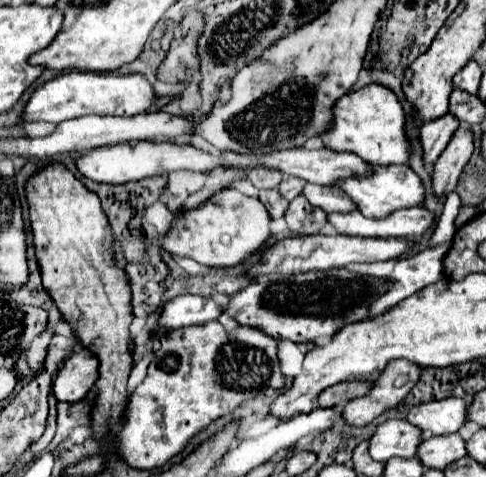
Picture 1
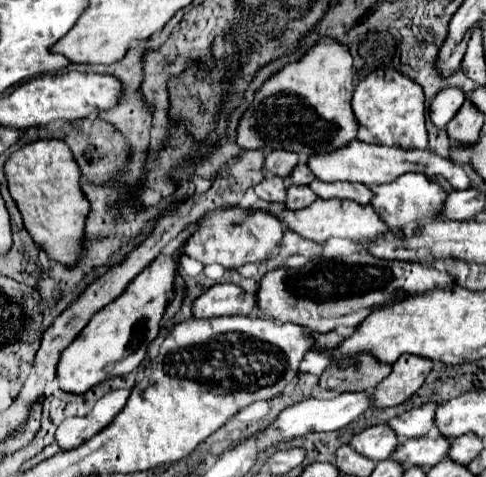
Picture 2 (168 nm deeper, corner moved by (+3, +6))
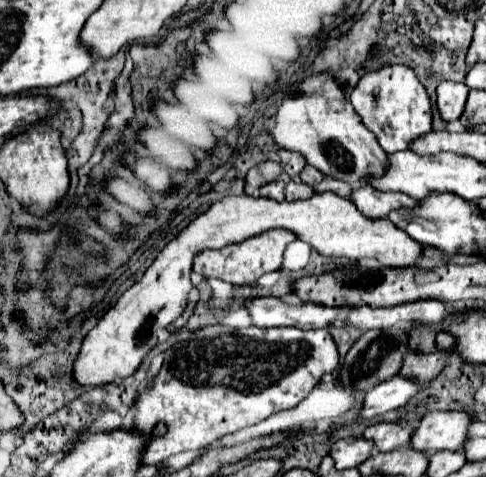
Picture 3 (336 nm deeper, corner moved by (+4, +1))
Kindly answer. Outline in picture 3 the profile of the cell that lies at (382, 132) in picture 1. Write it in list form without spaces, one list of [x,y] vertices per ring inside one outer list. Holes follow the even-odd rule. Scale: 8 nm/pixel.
[[[386,66],[382,70],[364,74],[352,90],[350,102],[360,114],[364,126],[378,138],[378,144],[386,152],[406,150],[414,138],[420,138],[432,130],[430,98],[414,70],[408,66]]]

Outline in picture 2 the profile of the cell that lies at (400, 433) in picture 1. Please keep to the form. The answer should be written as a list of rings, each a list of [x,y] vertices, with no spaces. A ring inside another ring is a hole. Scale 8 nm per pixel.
[[[375,425],[375,427],[367,427],[361,433],[353,435],[353,439],[349,441],[349,447],[361,453],[363,457],[381,461],[381,459],[387,459],[395,451],[397,443],[399,441],[395,433],[391,433],[387,425]]]

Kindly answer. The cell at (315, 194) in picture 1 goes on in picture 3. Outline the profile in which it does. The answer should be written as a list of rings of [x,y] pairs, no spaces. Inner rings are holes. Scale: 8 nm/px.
[[[372,186],[354,188],[350,194],[350,200],[358,206],[358,210],[368,218],[386,218],[392,210],[398,210],[402,206],[414,208],[416,200],[402,192],[380,192]]]

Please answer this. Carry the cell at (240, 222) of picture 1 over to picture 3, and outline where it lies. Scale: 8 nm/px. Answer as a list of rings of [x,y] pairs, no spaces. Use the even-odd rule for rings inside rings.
[[[268,230],[258,234],[258,238],[248,238],[246,242],[226,246],[222,250],[204,250],[194,258],[194,272],[204,278],[220,278],[238,286],[254,284],[262,274],[274,272],[282,266],[282,252],[292,240],[296,240],[296,234],[290,234],[290,230]]]

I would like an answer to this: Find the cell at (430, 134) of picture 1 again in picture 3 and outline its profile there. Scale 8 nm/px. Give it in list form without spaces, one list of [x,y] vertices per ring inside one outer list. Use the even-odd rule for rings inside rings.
[[[442,82],[438,86],[436,106],[438,106],[444,122],[452,122],[452,120],[460,118],[460,114],[464,110],[464,102],[468,98],[468,92],[470,92],[470,88],[460,82]]]

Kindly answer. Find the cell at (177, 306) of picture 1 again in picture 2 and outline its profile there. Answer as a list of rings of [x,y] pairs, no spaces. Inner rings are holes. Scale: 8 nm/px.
[[[233,283],[213,285],[195,299],[193,315],[197,319],[219,317],[219,315],[253,315],[257,311],[257,297],[247,295]]]

